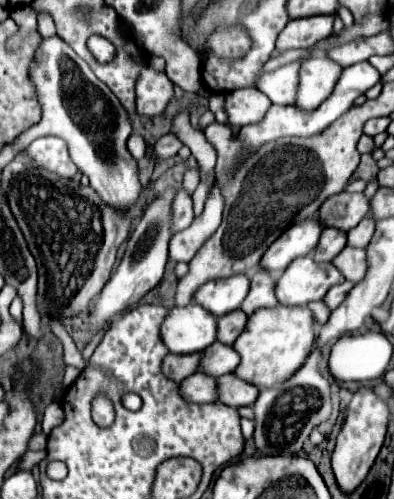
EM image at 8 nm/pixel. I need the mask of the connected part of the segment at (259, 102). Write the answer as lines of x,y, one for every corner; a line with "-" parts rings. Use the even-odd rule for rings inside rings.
256,87
230,91
226,93
228,125
232,125
234,129
240,129
248,123
258,123
266,115
270,105
272,105
270,99
262,95

